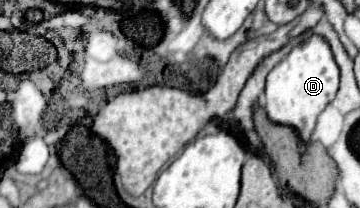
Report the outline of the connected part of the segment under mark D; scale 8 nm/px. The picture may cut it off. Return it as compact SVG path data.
M309 35L295 47L269 75L265 85L265 113L275 125L293 127L301 143L311 141L317 117L333 101L339 85L339 67L331 55L327 41L319 35Z

